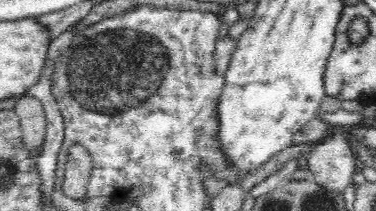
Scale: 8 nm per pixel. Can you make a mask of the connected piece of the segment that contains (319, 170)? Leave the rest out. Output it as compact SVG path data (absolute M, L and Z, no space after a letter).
M327 134L306 155L314 182L329 193L342 195L355 173L353 153L346 134Z

